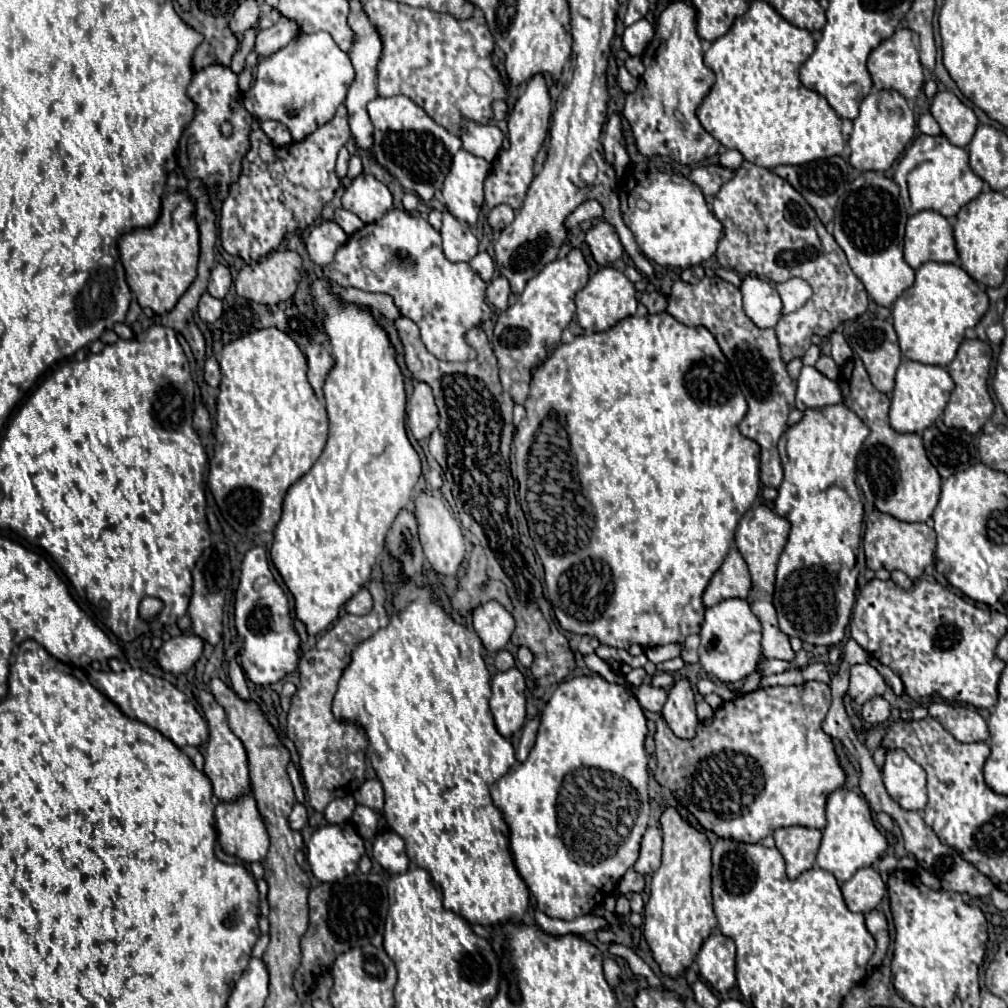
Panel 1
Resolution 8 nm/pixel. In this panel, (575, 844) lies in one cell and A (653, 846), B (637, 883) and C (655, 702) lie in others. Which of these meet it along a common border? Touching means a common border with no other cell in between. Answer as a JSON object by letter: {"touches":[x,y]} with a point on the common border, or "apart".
{"A":{"touches":[639,851]},"B":{"touches":[622,878]},"C":{"touches":[638,701]}}

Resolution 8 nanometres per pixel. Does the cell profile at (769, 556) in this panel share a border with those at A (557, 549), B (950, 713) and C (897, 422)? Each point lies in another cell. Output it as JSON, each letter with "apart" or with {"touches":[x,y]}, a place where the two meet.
{"A":{"touches":[738,522]},"B":"apart","C":"apart"}

